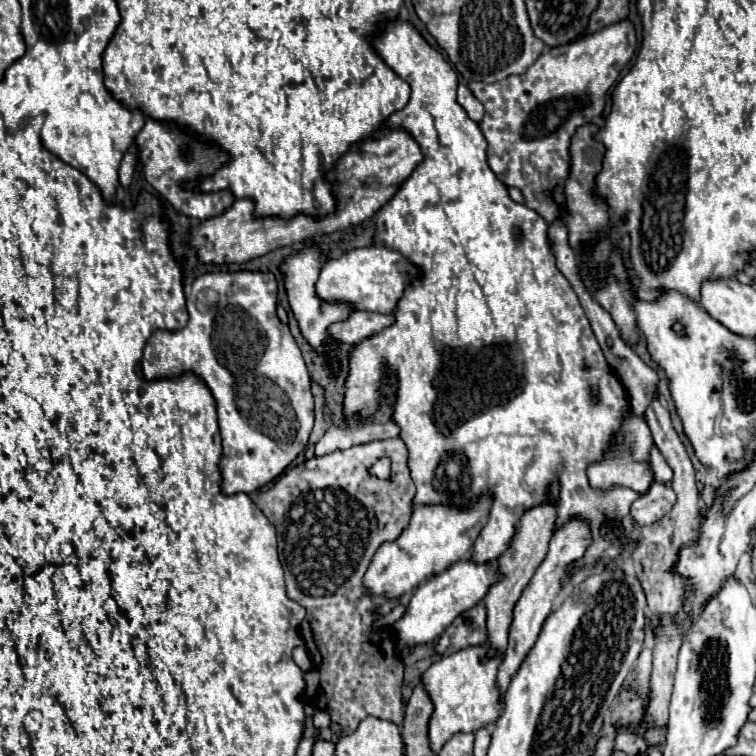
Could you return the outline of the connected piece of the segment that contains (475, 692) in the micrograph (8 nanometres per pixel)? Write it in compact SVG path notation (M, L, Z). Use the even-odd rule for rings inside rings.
M470 646L450 656L442 656L434 662L422 676L426 690L434 702L434 714L430 718L430 746L434 752L456 734L456 732L476 732L478 728L494 726L502 712L500 688L496 688L496 672L504 654L490 656L488 646Z

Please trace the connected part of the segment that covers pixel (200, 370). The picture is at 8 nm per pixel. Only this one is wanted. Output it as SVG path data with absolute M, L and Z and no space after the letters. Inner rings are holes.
M208 272L194 280L186 300L188 324L176 332L154 332L144 348L142 370L146 380L178 378L182 374L198 376L212 392L218 410L222 436L220 490L226 496L236 492L252 494L278 478L306 448L314 426L314 402L310 394L310 376L286 324L276 316L276 278L264 272Z

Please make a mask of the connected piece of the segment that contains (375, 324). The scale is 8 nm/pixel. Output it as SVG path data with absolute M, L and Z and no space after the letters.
M352 312L346 322L332 324L328 330L330 334L344 342L344 344L360 344L360 340L368 336L376 336L384 328L396 322L394 314L380 314L380 312Z

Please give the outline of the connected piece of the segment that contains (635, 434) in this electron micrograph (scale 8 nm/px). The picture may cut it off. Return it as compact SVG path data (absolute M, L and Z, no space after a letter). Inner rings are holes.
M628 410L620 422L620 428L612 434L610 446L604 452L604 456L586 468L590 486L602 492L608 492L614 486L622 486L622 488L632 488L638 494L646 494L648 488L654 484L654 472L648 464L652 446L654 446L654 440L652 440L652 432L646 420L640 420L640 416Z

